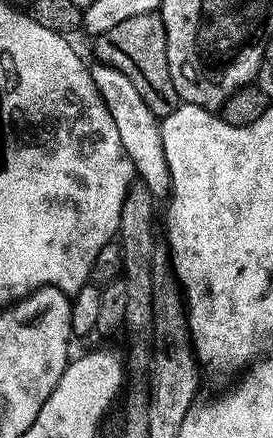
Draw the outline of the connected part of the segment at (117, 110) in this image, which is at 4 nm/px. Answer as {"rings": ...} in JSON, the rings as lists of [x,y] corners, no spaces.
{"rings":[[[95,63],[95,66],[93,64],[90,66],[89,72],[95,90],[101,95],[109,115],[113,115],[113,123],[117,125],[117,136],[121,139],[121,147],[125,147],[127,157],[133,163],[136,178],[155,199],[166,198],[171,180],[165,163],[165,153],[161,147],[160,118],[156,117],[153,111],[149,111],[145,99],[141,99],[141,95],[137,92],[137,87],[133,87],[133,83],[129,83],[127,76],[121,75],[121,71],[102,63]]]}

